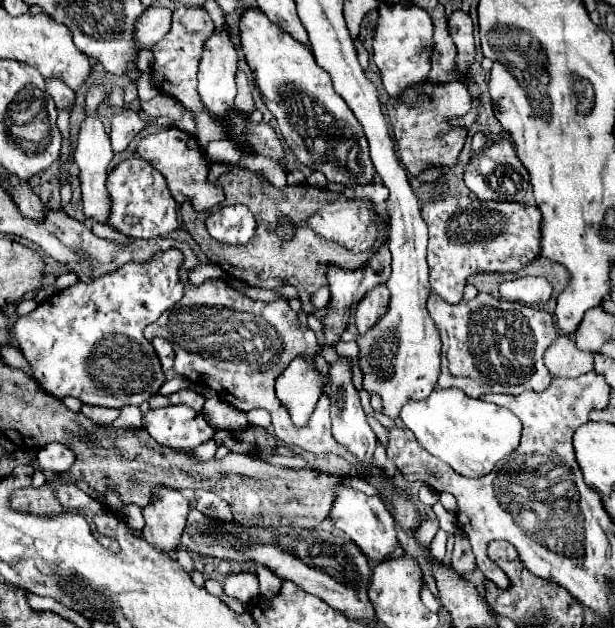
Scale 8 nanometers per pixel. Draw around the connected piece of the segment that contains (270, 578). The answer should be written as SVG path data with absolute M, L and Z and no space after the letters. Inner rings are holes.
M256 565L256 573L258 573L258 579L260 579L260 595L274 597L278 593L280 585L282 585L280 577L272 569L268 569L264 565Z

